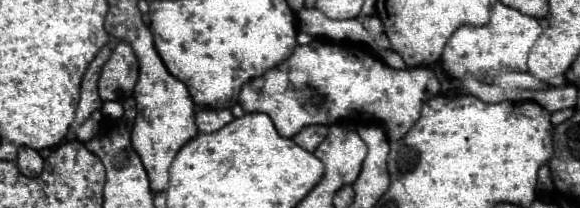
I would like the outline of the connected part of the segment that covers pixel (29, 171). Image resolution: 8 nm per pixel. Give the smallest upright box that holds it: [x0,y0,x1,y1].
[17,148,43,178]

